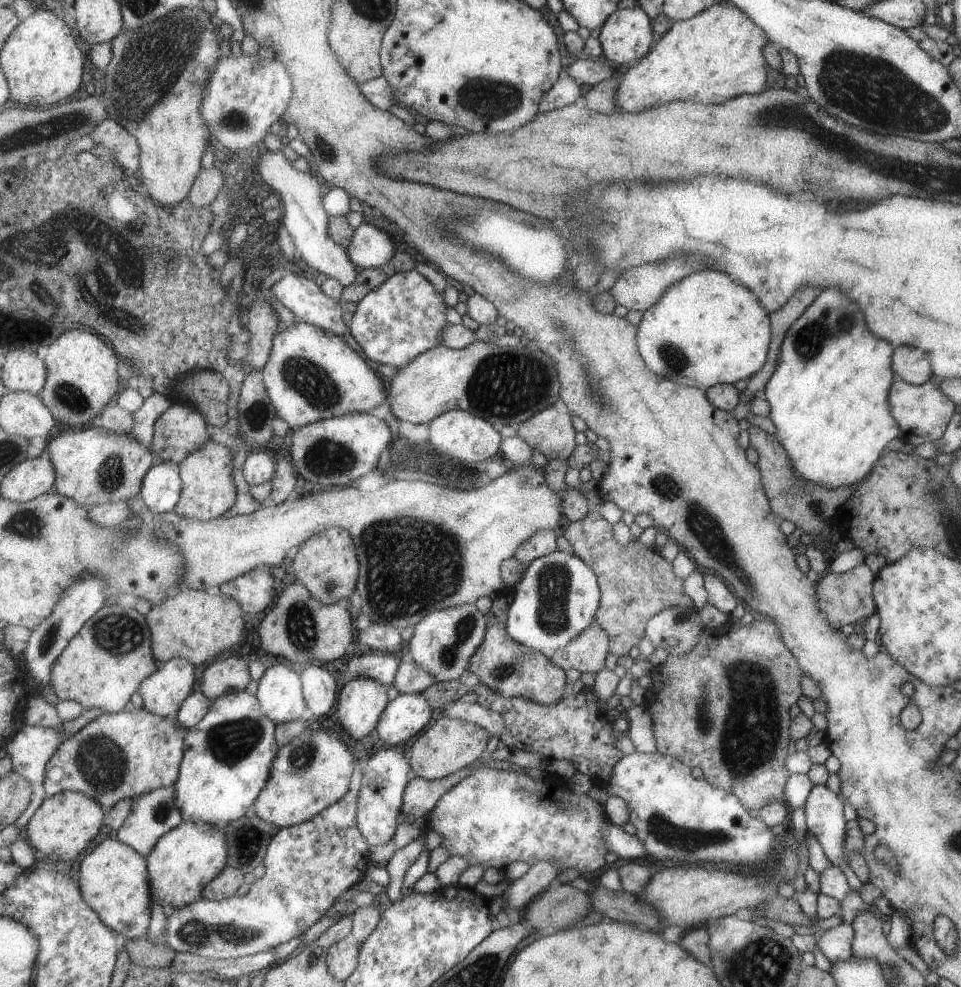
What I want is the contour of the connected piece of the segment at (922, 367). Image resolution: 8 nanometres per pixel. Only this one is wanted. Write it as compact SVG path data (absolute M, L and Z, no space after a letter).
M897 346L897 352L893 352L892 368L893 376L911 385L921 385L932 376L925 354L911 346Z

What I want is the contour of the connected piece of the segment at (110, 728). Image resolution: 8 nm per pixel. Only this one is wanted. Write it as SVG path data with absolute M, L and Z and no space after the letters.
M146 707L106 713L64 741L48 761L44 779L46 797L61 792L83 792L106 810L124 799L174 786L187 751L188 729L175 717L163 717Z

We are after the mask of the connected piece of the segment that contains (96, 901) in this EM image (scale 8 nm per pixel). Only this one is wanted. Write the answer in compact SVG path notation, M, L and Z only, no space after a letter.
M107 838L78 867L83 897L101 916L101 920L117 930L121 939L145 937L151 924L151 908L154 906L148 858L133 846L121 840Z

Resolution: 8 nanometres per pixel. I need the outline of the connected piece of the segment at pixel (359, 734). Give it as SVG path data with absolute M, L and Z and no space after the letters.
M373 678L348 679L340 692L337 719L352 738L365 738L376 731L389 705L389 685Z

